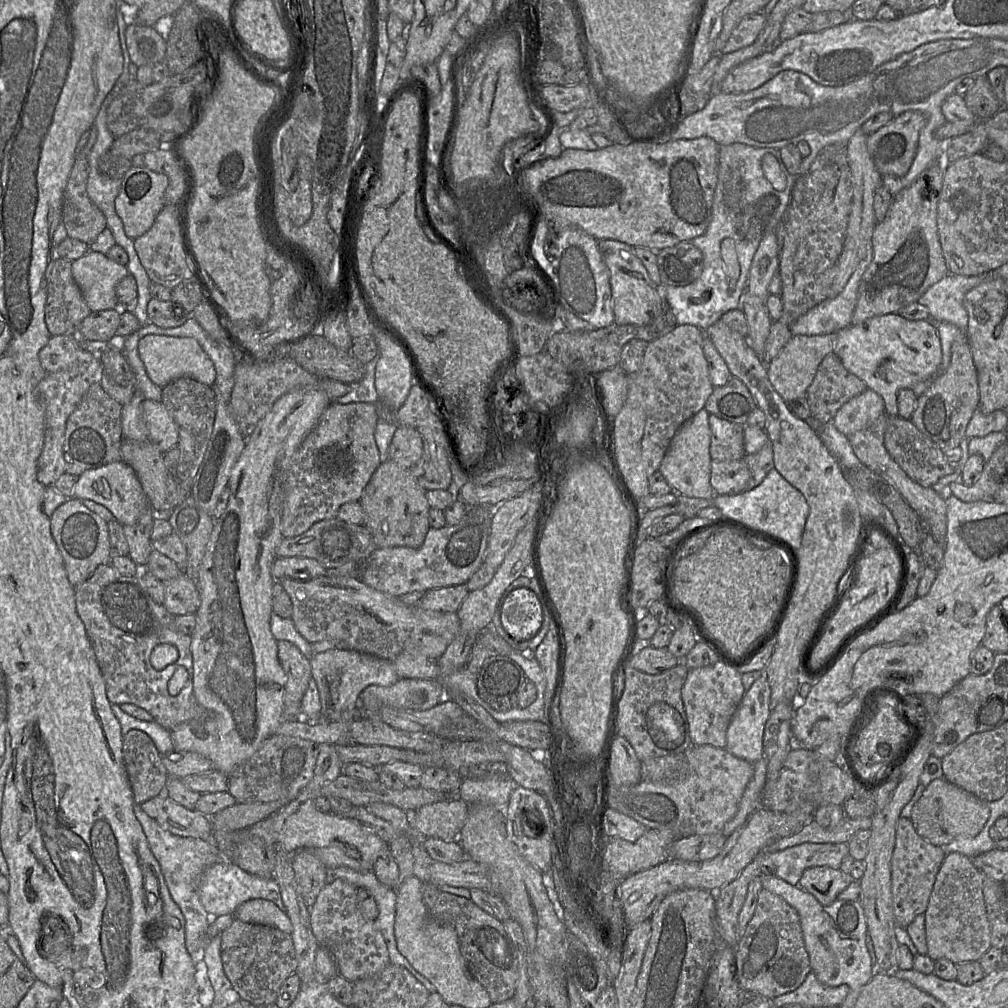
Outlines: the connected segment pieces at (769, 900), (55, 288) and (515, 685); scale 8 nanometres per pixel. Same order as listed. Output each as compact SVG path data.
M762 888L754 915L735 949L735 979L745 994L758 994L770 999L796 990L811 971L805 948L800 918L796 910L780 896Z
M56 258L52 264L47 285L45 323L51 336L77 335L81 322L92 312L72 276L72 261Z
M504 655L488 658L477 677L477 691L493 709L504 712L518 704L518 695L527 676L523 669Z

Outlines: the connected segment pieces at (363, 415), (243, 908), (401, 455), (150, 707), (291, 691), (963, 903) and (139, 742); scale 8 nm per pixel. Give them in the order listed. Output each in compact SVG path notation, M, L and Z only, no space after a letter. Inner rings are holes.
M331 402L315 428L280 467L284 490L282 536L291 538L307 531L314 523L334 518L345 503L359 501L382 459L375 442L378 416L374 403Z
M256 898L239 905L233 913L235 919L246 923L261 924L278 928L292 934L293 927L290 918L273 902Z
M398 425L390 447L388 458L401 466L413 467L423 454L423 442L420 433L409 426Z
M102 564L95 569L93 574L88 579L86 579L84 582L75 587L75 594L76 594L75 595L76 610L79 617L84 623L87 635L93 646L99 667L101 669L102 675L106 683L106 694L111 704L118 704L118 705L121 705L123 703L135 704L136 706L139 706L148 711L152 715L154 721L156 721L158 724L160 724L162 727L164 727L169 731L172 730L177 725L182 724L184 722L208 716L208 711L197 702L195 695L193 693L193 657L191 651L191 639L192 639L191 634L181 632L176 627L175 615L170 613L164 607L163 604L159 604L151 598L150 594L148 593L148 591L146 590L146 588L144 587L143 583L140 580L139 573L138 575L123 575L120 572L118 572L116 568L114 568L112 565ZM162 643L171 644L175 646L178 650L178 658L174 663L167 665L165 668L161 670L156 670L150 662L150 655L153 648L156 645ZM179 666L184 666L187 669L188 679L184 684L184 686L182 687L182 689L177 694L172 695L168 690L168 682Z
M278 640L278 657L287 675L283 712L284 720L301 717L301 702L312 678L309 657L287 640Z
M950 852L936 875L925 915L927 955L937 961L946 958L954 964L978 961L991 947L991 928L983 895L984 874L977 869L972 859L958 852Z
M131 729L123 737L123 757L134 802L143 802L164 793L169 777L151 737Z

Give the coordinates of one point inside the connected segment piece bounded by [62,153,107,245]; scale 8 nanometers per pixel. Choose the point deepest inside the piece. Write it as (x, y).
(83, 220)

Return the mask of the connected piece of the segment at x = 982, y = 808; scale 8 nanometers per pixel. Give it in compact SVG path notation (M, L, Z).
M945 777L933 780L912 809L910 820L916 832L929 843L944 846L956 837L975 837L990 816L989 802L950 783Z

